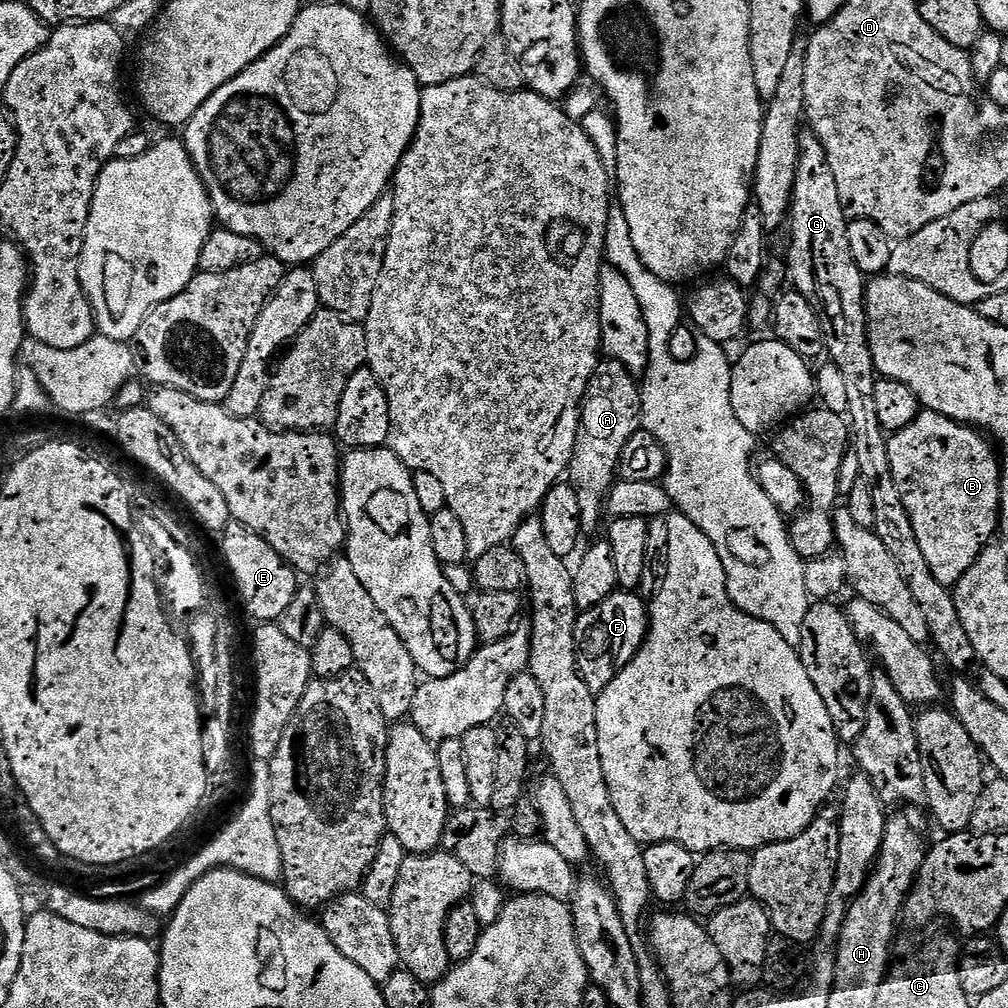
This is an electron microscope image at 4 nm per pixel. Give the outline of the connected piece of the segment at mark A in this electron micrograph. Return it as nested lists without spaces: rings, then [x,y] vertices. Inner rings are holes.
[[[615,362],[605,363],[596,369],[590,378],[580,407],[580,428],[577,430],[577,445],[566,473],[572,488],[577,492],[581,511],[581,526],[585,533],[592,532],[600,524],[600,515],[605,515],[605,501],[616,484],[619,459],[631,436],[642,428],[640,419],[640,388],[633,375]]]

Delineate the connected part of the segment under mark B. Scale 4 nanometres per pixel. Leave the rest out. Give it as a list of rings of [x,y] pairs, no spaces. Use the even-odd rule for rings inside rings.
[[[924,410],[914,418],[914,422],[910,422],[906,427],[899,428],[897,432],[888,436],[888,454],[890,456],[890,474],[894,480],[894,486],[898,488],[902,506],[905,507],[906,514],[910,518],[914,538],[918,542],[918,547],[922,549],[923,557],[926,558],[926,566],[930,566],[930,574],[934,574],[934,578],[938,578],[938,582],[942,582],[942,586],[946,586],[949,590],[955,589],[962,574],[966,574],[966,570],[970,570],[970,566],[974,566],[974,562],[981,556],[984,549],[993,543],[992,535],[997,535],[1000,527],[1000,470],[1002,466],[998,461],[997,451],[985,433],[969,425],[959,424],[957,420],[939,416],[936,412]]]

